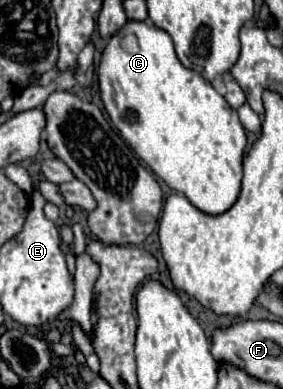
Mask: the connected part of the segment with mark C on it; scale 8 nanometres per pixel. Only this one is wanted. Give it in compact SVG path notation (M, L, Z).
M128 21L120 33L108 41L102 53L98 83L104 107L120 135L170 189L186 195L188 201L206 215L222 215L236 203L240 197L244 155L248 147L238 111L232 109L208 81L178 61L172 37L166 31L144 21Z

